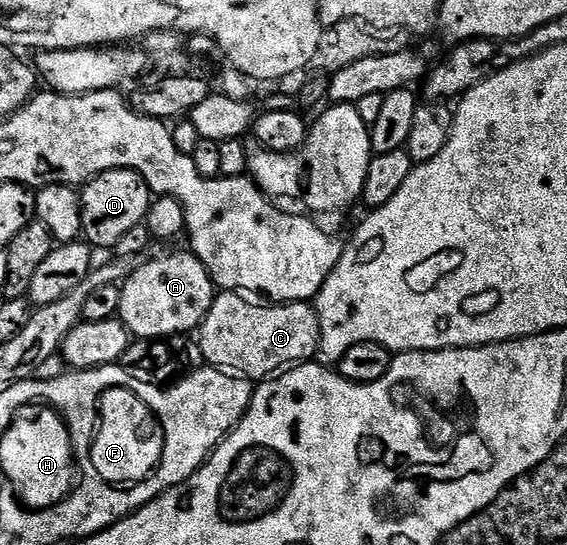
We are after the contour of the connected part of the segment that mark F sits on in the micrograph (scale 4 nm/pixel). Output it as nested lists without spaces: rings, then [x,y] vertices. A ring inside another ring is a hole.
[[[110,383],[109,386],[102,387],[101,391],[94,396],[90,435],[79,445],[84,452],[80,462],[86,462],[89,467],[93,467],[95,475],[101,473],[105,477],[105,481],[127,481],[127,479],[135,479],[135,477],[141,479],[141,475],[145,475],[153,467],[155,461],[157,461],[157,472],[161,471],[161,467],[164,467],[168,446],[169,434],[160,411],[157,411],[147,398],[140,395],[140,391],[134,391],[130,385]]]

